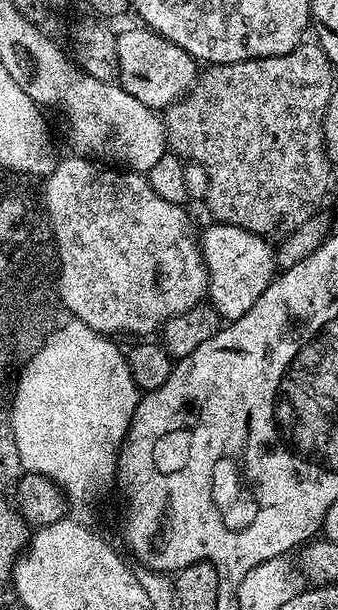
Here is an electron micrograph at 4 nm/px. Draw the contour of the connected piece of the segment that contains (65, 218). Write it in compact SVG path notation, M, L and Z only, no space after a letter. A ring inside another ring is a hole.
M67 155L68 157L64 158L62 161L59 160L57 164L50 174L45 178L44 184L46 184L46 190L42 193L42 201L46 204L46 217L50 220L50 224L48 224L48 229L58 236L59 245L61 246L62 252L62 264L60 266L60 275L56 278L56 292L61 305L66 308L68 311L72 313L72 315L76 315L78 319L83 321L84 323L88 323L88 327L92 327L98 333L103 335L115 335L114 333L146 333L142 335L150 335L150 332L161 330L162 325L169 317L175 317L176 315L183 313L184 311L191 309L194 305L199 304L203 300L204 294L208 289L208 278L206 275L206 265L202 261L202 250L200 248L199 242L196 240L195 234L194 237L190 232L193 231L194 225L190 222L190 217L185 212L187 211L181 205L173 205L172 203L168 203L168 199L160 199L160 195L156 195L156 191L152 191L152 187L150 186L149 180L141 172L133 172L133 171L123 171L118 167L107 167L102 163L95 163L93 160L87 160L85 157L75 156L75 155Z

